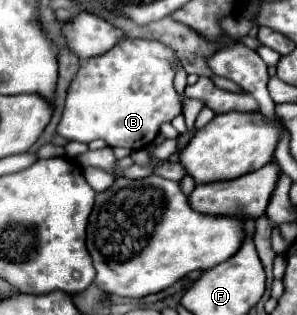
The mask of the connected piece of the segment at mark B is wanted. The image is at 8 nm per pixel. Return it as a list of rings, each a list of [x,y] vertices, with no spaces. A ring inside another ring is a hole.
[[[127,38],[109,52],[87,60],[67,90],[57,134],[85,144],[101,138],[109,146],[123,146],[129,150],[149,146],[157,138],[159,126],[183,112],[183,104],[173,86],[175,62],[177,56],[171,48],[143,38]]]

